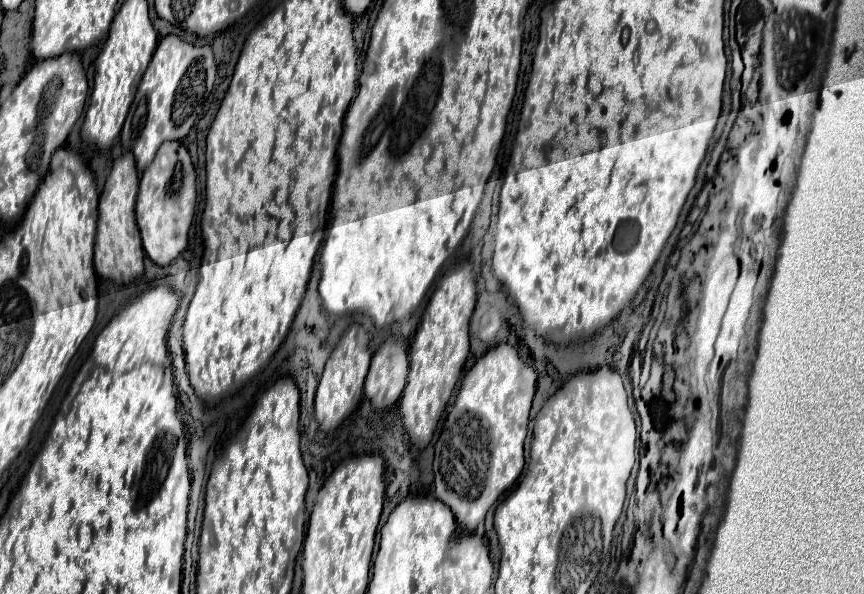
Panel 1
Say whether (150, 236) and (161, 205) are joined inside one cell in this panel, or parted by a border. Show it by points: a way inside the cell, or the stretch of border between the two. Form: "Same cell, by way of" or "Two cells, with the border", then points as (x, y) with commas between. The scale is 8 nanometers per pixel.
Same cell, by way of (154, 220)

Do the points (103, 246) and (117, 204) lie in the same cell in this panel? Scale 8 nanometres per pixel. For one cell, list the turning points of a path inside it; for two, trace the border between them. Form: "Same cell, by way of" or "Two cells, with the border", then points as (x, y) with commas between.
Same cell, by way of (109, 231)

